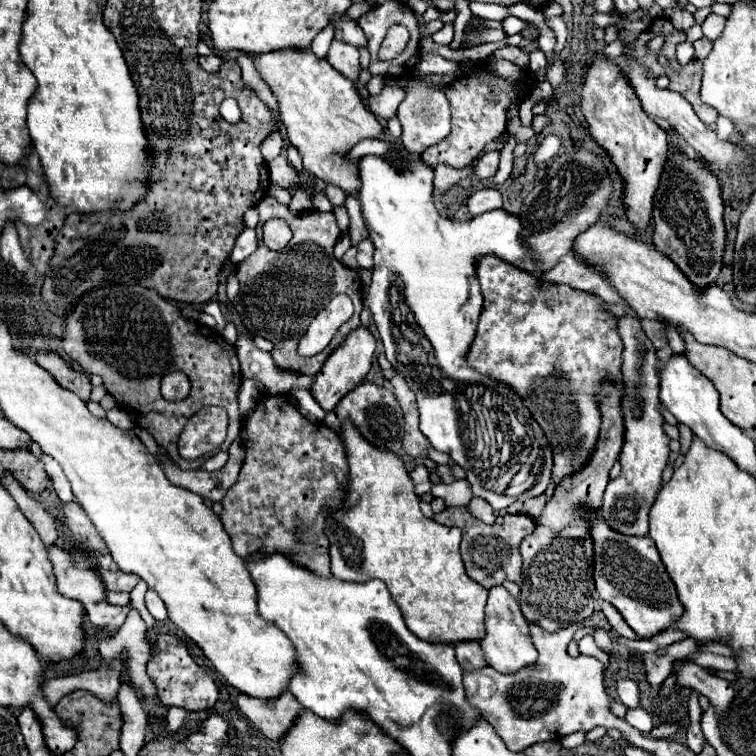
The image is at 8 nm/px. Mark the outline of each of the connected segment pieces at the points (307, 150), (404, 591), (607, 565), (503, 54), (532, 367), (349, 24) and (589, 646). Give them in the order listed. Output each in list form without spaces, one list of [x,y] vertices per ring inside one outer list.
[[[308,47],[308,49],[280,49],[274,53],[272,51],[260,53],[260,55],[254,55],[254,65],[256,65],[256,71],[260,73],[262,81],[272,89],[274,97],[278,99],[280,119],[288,131],[290,143],[300,151],[304,167],[310,173],[314,173],[318,179],[342,187],[348,195],[358,193],[358,187],[360,187],[360,179],[356,173],[358,167],[354,161],[344,161],[344,155],[360,139],[380,137],[382,127],[380,127],[378,119],[362,105],[362,99],[360,99],[356,87],[352,85],[352,81],[344,79],[344,75],[340,75],[336,69],[332,69],[332,65],[326,59],[318,59],[312,51],[312,47]]]
[[[344,421],[344,423],[342,423],[338,435],[340,435],[340,441],[344,443],[344,447],[346,447],[346,461],[348,461],[350,473],[348,473],[348,487],[344,489],[344,499],[342,499],[342,503],[340,503],[336,509],[328,511],[328,517],[326,517],[326,529],[324,529],[324,533],[326,533],[328,541],[330,541],[332,575],[338,577],[338,579],[344,579],[344,581],[346,581],[346,579],[348,579],[348,581],[368,581],[368,579],[374,579],[374,577],[382,579],[382,581],[386,583],[386,587],[388,587],[388,591],[390,591],[394,603],[400,607],[406,627],[408,627],[416,637],[420,637],[420,639],[424,639],[424,641],[428,641],[428,643],[458,643],[458,641],[470,641],[470,639],[478,641],[478,639],[482,639],[482,637],[484,637],[484,607],[486,607],[486,595],[488,595],[488,591],[486,591],[484,587],[476,585],[476,583],[466,575],[466,571],[464,571],[464,563],[462,563],[460,551],[458,551],[460,537],[462,537],[460,529],[440,525],[440,523],[436,523],[434,519],[428,519],[428,517],[422,515],[422,511],[420,511],[420,497],[414,493],[414,483],[412,483],[412,479],[410,479],[410,475],[408,475],[408,471],[406,471],[406,467],[404,467],[404,461],[402,461],[396,453],[392,453],[392,451],[382,451],[382,449],[378,449],[378,447],[372,447],[372,445],[360,435],[360,431],[356,431],[354,423],[350,423],[350,421]]]
[[[582,507],[580,511],[584,513],[594,543],[594,583],[600,599],[614,605],[640,637],[652,637],[674,625],[682,615],[682,603],[678,601],[676,587],[660,561],[654,541],[650,537],[630,537],[612,531],[612,527],[604,523],[600,509]]]
[[[504,47],[504,49],[498,49],[492,53],[494,59],[508,59],[512,63],[516,63],[520,67],[522,73],[528,73],[530,69],[530,57],[528,53],[522,49],[522,47]]]
[[[494,255],[480,257],[476,277],[482,287],[484,305],[466,361],[480,375],[488,375],[490,379],[506,383],[520,395],[526,409],[532,413],[550,441],[554,455],[552,481],[558,487],[564,479],[586,467],[598,443],[602,415],[596,389],[608,383],[614,385],[622,367],[622,339],[616,331],[616,317],[602,307],[602,299],[598,295],[590,295],[568,285],[546,283],[540,277],[534,277],[532,273],[518,269]]]
[[[340,15],[334,19],[336,23],[334,38],[344,41],[348,45],[354,45],[358,49],[366,49],[368,47],[368,39],[364,35],[364,31],[360,31],[360,27],[356,25],[354,19],[348,19],[346,15]]]
[[[585,635],[579,641],[579,652],[583,655],[598,659],[605,666],[604,672],[607,671],[610,656],[597,647],[592,635]]]

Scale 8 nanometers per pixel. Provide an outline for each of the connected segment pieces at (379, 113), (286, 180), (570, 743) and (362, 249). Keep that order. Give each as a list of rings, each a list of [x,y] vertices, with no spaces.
[[[384,85],[380,95],[368,97],[368,107],[380,119],[388,120],[396,116],[396,107],[404,99],[404,91],[398,87]]]
[[[284,155],[276,157],[274,161],[270,161],[270,163],[268,163],[268,171],[270,171],[272,183],[276,183],[276,185],[282,187],[282,189],[290,189],[292,185],[298,185],[298,183],[300,183],[298,173],[292,169],[290,161],[288,161]]]
[[[576,731],[576,733],[570,733],[570,735],[566,735],[566,737],[562,737],[562,747],[566,747],[566,749],[572,749],[572,747],[578,747],[578,745],[582,745],[584,743],[584,737],[586,733],[584,731]]]
[[[362,239],[358,245],[358,265],[362,269],[372,269],[372,253],[374,253],[374,245],[370,239]]]

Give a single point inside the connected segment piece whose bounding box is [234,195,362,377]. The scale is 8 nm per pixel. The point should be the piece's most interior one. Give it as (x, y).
(280, 291)

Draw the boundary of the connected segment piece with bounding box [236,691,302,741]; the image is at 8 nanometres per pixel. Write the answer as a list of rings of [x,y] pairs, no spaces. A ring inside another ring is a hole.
[[[290,691],[280,693],[276,699],[252,699],[240,693],[236,703],[240,705],[240,711],[246,715],[246,719],[272,741],[278,741],[302,711],[302,705]]]

